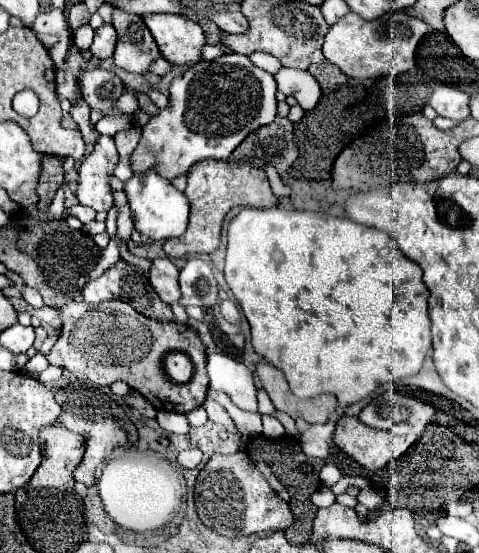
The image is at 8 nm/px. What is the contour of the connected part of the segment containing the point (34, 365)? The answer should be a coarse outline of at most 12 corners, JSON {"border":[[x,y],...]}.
{"border":[[41,353],[27,361],[25,371],[29,377],[39,377],[49,363]]}

